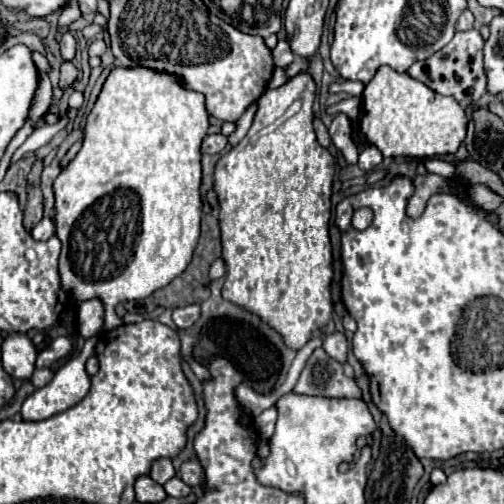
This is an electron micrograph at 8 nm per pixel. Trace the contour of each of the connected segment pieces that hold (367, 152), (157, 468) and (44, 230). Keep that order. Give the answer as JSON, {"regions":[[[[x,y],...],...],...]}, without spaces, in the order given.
{"regions":[[[[367,146],[361,154],[359,154],[359,168],[363,170],[363,172],[371,172],[371,170],[375,170],[379,164],[383,162],[383,156],[381,156],[381,152],[375,148],[375,146]]],[[[161,458],[161,460],[157,460],[157,462],[153,464],[149,476],[151,476],[155,482],[165,484],[167,480],[171,480],[171,478],[175,476],[175,468],[173,468],[173,464],[171,464],[169,458]]],[[[43,218],[33,230],[31,230],[31,236],[35,240],[49,240],[51,236],[55,234],[55,224],[51,218]]]]}

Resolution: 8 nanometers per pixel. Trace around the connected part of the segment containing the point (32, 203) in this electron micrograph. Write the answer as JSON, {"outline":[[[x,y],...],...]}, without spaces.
{"outline":[[[37,160],[27,176],[27,206],[25,206],[25,216],[23,216],[23,226],[31,230],[41,218],[43,218],[43,194],[39,188],[39,174],[43,170],[43,162]]]}

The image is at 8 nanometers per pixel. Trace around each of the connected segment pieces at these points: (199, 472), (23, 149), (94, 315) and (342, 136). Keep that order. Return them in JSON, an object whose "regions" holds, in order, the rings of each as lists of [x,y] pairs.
{"regions":[[[[189,460],[181,466],[181,480],[187,484],[187,486],[199,486],[201,480],[203,480],[203,468],[197,460]]],[[[64,116],[55,124],[36,128],[29,138],[14,152],[11,158],[11,164],[14,164],[26,154],[35,152],[40,147],[46,145],[67,124],[68,118]]],[[[87,300],[79,306],[79,334],[87,340],[99,336],[103,330],[103,304],[99,300]]],[[[339,114],[333,124],[329,126],[329,134],[333,144],[337,146],[337,150],[343,152],[347,164],[357,164],[357,146],[351,138],[351,122],[345,114]]]]}

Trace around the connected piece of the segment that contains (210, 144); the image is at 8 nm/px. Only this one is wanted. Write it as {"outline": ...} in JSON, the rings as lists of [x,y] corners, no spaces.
{"outline":[[[209,134],[203,140],[201,152],[205,152],[205,154],[219,154],[221,150],[225,150],[225,146],[227,146],[227,136],[223,136],[223,134]]]}

